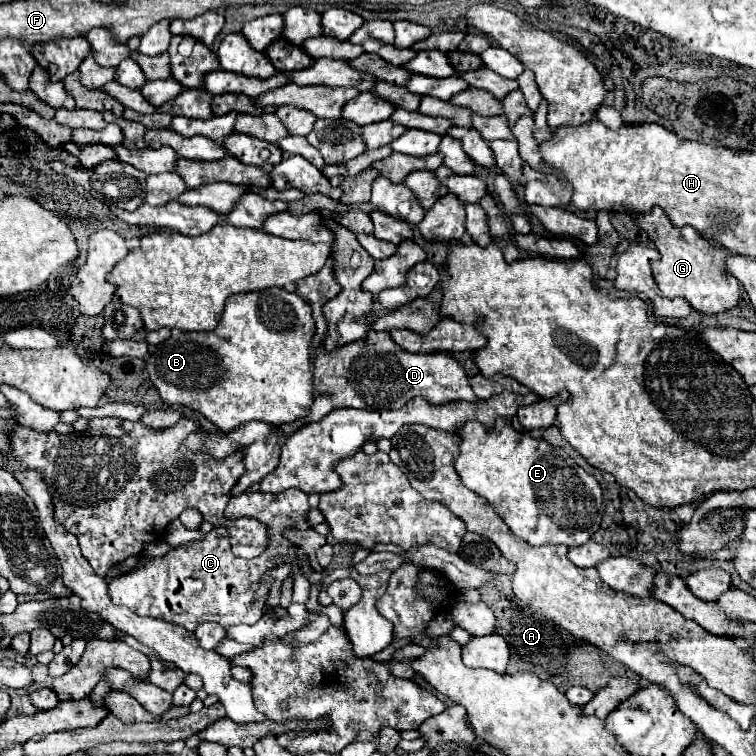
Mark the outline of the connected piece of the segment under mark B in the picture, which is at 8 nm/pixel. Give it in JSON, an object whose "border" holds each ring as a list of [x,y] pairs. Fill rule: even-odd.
{"border":[[[267,288],[257,292],[233,294],[225,302],[221,322],[211,332],[181,332],[177,338],[149,346],[145,370],[157,388],[161,400],[169,406],[185,406],[211,420],[223,434],[241,424],[263,420],[267,424],[285,424],[305,418],[313,404],[313,372],[311,372],[311,340],[315,320],[311,306],[293,292],[283,288]]]}

